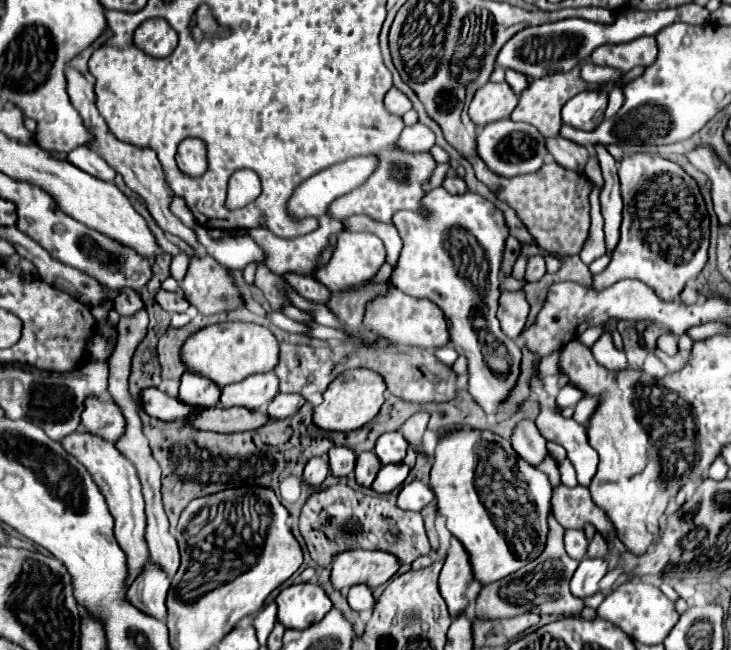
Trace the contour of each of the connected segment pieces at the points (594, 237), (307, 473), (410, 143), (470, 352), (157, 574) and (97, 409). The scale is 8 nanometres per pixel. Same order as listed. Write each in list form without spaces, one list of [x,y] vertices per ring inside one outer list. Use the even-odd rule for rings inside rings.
[[[594,188],[590,194],[590,204],[592,204],[592,230],[590,238],[586,242],[586,250],[580,252],[580,258],[584,264],[592,264],[596,258],[606,254],[606,240],[604,240],[604,230],[602,230],[602,214],[600,214],[600,202],[598,202],[598,190]]]
[[[316,456],[310,458],[306,468],[304,468],[304,482],[312,488],[320,486],[324,482],[324,478],[328,476],[328,456]]]
[[[412,124],[402,130],[400,146],[408,152],[422,152],[428,150],[428,126],[424,124]]]
[[[444,186],[430,190],[424,198],[424,206],[432,210],[432,218],[420,218],[420,214],[410,214],[410,212],[396,212],[392,216],[392,224],[398,228],[404,248],[402,248],[398,266],[394,268],[390,276],[390,282],[402,292],[414,298],[428,298],[442,308],[448,322],[450,342],[454,344],[456,352],[460,356],[466,356],[468,360],[468,392],[486,410],[486,414],[496,414],[498,404],[508,396],[508,390],[514,386],[520,374],[518,366],[520,366],[520,356],[522,356],[518,344],[500,330],[500,324],[496,318],[498,296],[500,296],[498,276],[500,276],[500,268],[504,260],[506,238],[510,236],[508,224],[504,220],[504,212],[480,194],[466,192],[462,196],[452,196],[444,190]],[[428,230],[436,230],[440,238],[428,238]],[[472,236],[478,240],[480,244],[478,248],[482,256],[476,256],[476,246],[472,246]]]
[[[152,560],[144,564],[144,570],[136,576],[130,584],[128,598],[130,602],[140,608],[144,614],[154,616],[158,620],[166,618],[166,596],[170,590],[168,574]]]
[[[88,398],[84,404],[82,424],[94,436],[110,442],[118,442],[126,432],[126,420],[114,402],[104,402],[100,398]]]

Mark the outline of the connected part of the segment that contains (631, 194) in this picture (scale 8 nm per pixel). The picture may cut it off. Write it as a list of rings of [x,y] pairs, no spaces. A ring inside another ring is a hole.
[[[634,154],[624,156],[618,168],[620,184],[622,184],[622,226],[620,226],[620,242],[612,252],[612,262],[602,274],[592,278],[592,290],[606,290],[608,286],[624,280],[636,278],[648,284],[658,298],[674,300],[688,280],[696,278],[708,258],[708,238],[710,238],[710,218],[706,212],[706,204],[700,196],[698,184],[674,162],[660,158],[656,154]]]

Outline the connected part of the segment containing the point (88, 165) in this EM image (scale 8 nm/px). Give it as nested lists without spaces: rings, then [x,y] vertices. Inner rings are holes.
[[[78,146],[74,148],[70,154],[68,154],[68,160],[78,166],[80,170],[84,170],[86,174],[94,176],[94,178],[100,178],[104,182],[110,182],[116,178],[116,172],[114,168],[110,168],[94,150],[90,150],[88,146]]]

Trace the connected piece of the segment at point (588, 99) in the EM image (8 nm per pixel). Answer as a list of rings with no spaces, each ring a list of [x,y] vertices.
[[[600,86],[598,90],[584,90],[576,94],[564,104],[562,122],[586,132],[596,130],[604,120],[608,94],[610,94],[608,86]]]

